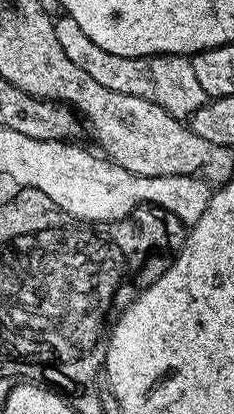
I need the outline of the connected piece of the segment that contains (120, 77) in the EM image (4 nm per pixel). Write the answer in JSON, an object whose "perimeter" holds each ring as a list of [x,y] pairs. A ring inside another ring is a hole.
{"perimeter":[[[65,16],[54,18],[54,31],[60,48],[68,55],[72,64],[77,64],[92,80],[104,84],[104,88],[112,88],[112,92],[124,92],[124,96],[140,96],[140,100],[152,100],[152,104],[160,104],[164,112],[173,118],[183,120],[197,115],[198,109],[206,103],[208,95],[200,80],[192,69],[190,58],[185,54],[153,54],[152,56],[112,56],[112,52],[104,52],[100,44],[92,44],[80,24]]]}

